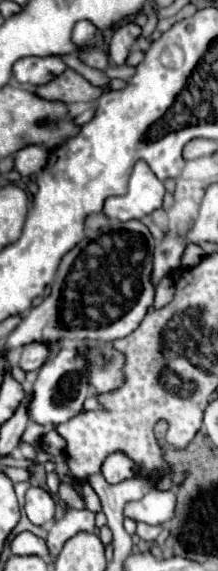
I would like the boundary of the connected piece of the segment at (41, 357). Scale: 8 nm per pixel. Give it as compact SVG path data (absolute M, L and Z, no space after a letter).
M31 343L31 345L25 345L23 351L21 351L21 369L23 371L35 371L39 369L45 361L47 361L47 345L43 343Z

